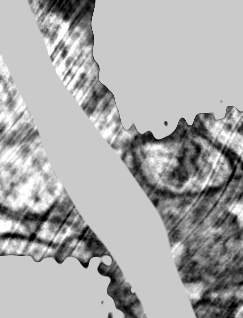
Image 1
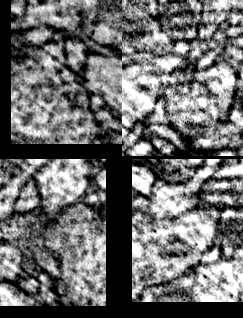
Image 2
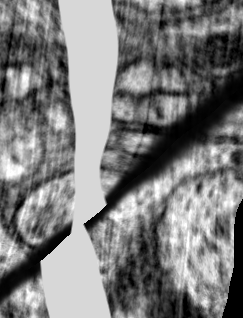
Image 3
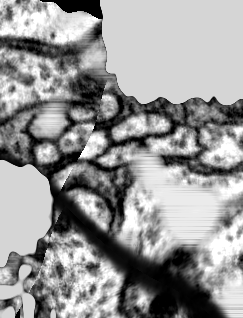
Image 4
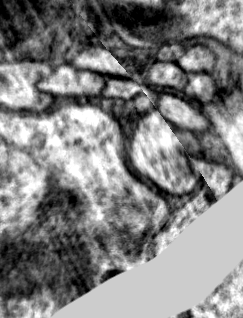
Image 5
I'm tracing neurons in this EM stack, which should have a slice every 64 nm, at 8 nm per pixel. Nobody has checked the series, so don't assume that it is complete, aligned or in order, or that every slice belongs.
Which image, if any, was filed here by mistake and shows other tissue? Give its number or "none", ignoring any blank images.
2

